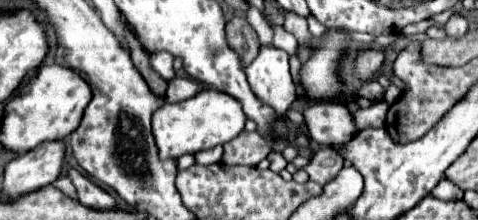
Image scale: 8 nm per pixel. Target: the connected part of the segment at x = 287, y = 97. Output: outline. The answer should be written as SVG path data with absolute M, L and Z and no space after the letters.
M270 44L260 46L260 54L246 66L250 88L266 106L286 114L290 104L296 100L296 86L290 76L288 54Z

